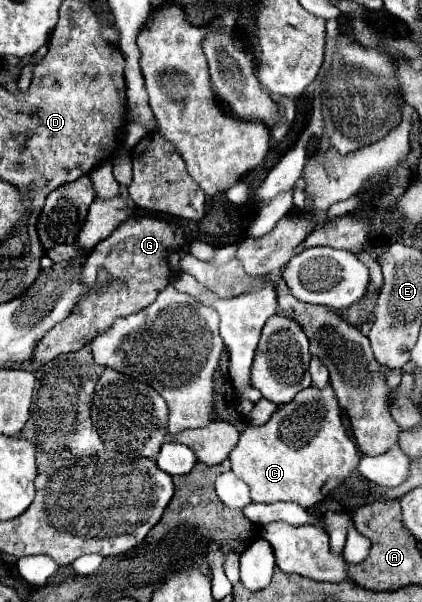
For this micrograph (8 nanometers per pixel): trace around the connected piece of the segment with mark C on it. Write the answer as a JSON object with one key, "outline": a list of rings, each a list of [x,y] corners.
{"outline":[[[328,385],[324,391],[316,391],[316,387],[308,387],[300,391],[290,403],[280,407],[268,423],[254,427],[248,425],[246,431],[240,435],[238,445],[230,453],[232,471],[250,487],[250,497],[254,503],[276,503],[276,501],[294,501],[302,507],[312,507],[320,503],[330,491],[340,487],[346,477],[356,469],[360,461],[358,447],[346,435],[342,425],[342,415],[338,407],[338,399]]]}

